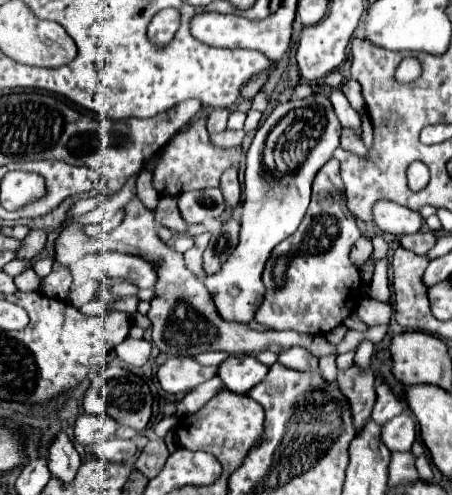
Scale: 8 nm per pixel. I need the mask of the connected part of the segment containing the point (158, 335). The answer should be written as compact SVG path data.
M132 197L124 205L124 221L110 233L88 237L84 233L84 225L70 221L62 227L58 239L54 241L54 251L56 259L60 265L70 265L76 259L84 257L86 253L98 253L98 251L122 251L122 253L138 253L154 263L158 263L158 283L156 283L156 297L152 299L152 307L148 311L148 319L152 321L152 343L168 355L186 355L186 357L196 357L198 353L204 351L224 351L230 355L252 355L260 351L272 351L272 353L282 353L292 347L302 347L308 353L312 353L316 359L322 359L326 355L340 355L348 351L356 351L362 341L372 341L380 343L388 331L388 325L376 325L370 327L368 331L348 331L344 341L338 345L332 345L324 335L302 335L298 331L256 331L250 325L242 323L230 323L224 321L212 299L210 293L206 291L202 279L192 275L184 267L182 253L174 251L166 243L162 243L156 235L156 221L154 213L144 207L140 197Z

